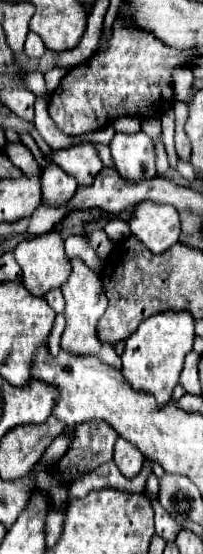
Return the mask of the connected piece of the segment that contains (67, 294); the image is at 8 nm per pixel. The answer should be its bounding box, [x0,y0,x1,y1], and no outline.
[61,259,121,369]

